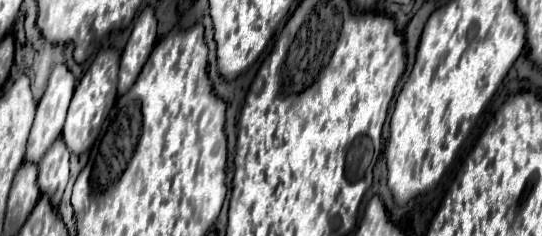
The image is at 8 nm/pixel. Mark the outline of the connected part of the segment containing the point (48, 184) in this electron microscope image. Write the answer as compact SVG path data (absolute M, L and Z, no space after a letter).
M61 137L47 149L43 159L39 161L39 189L49 195L53 207L59 205L61 195L65 191L69 179L69 149Z

